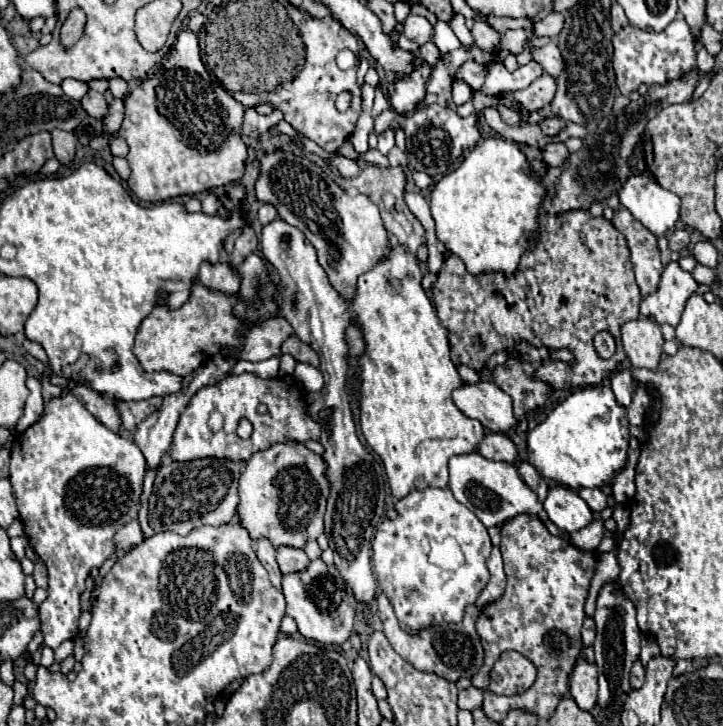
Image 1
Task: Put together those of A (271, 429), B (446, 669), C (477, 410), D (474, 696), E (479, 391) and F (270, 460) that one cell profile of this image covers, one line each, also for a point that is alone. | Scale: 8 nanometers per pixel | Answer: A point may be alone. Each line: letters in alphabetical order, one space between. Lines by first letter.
A
B
C E
D
F

